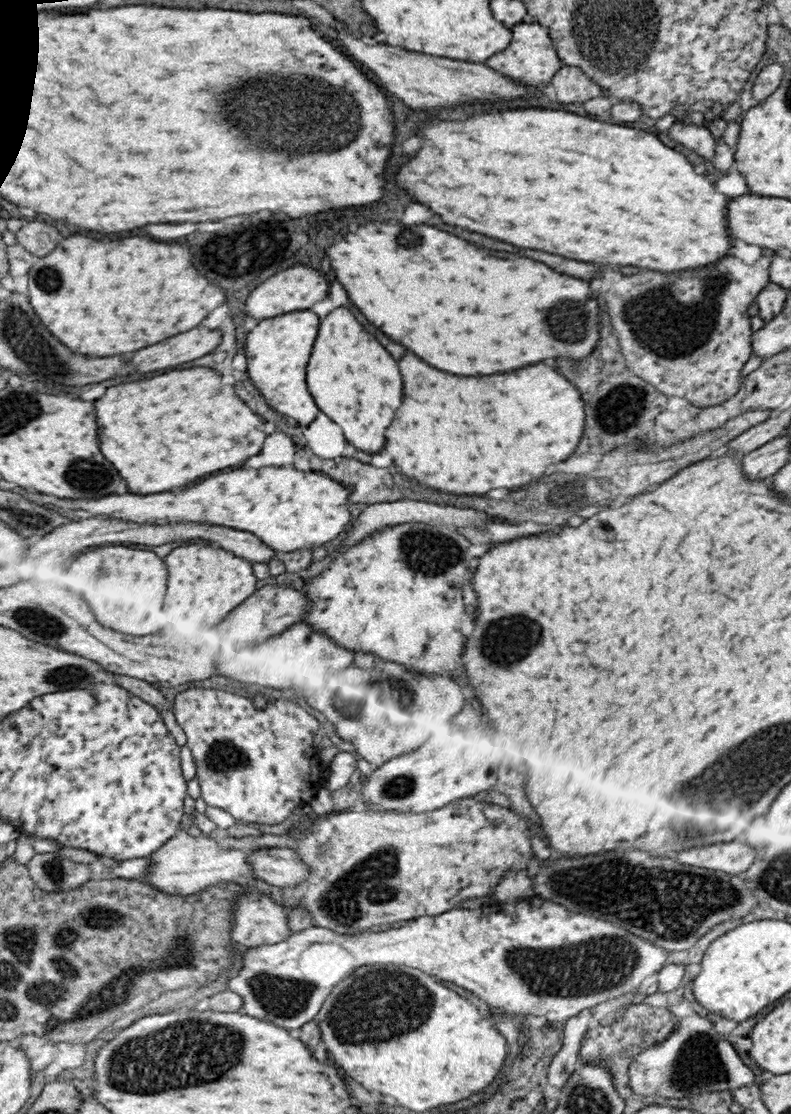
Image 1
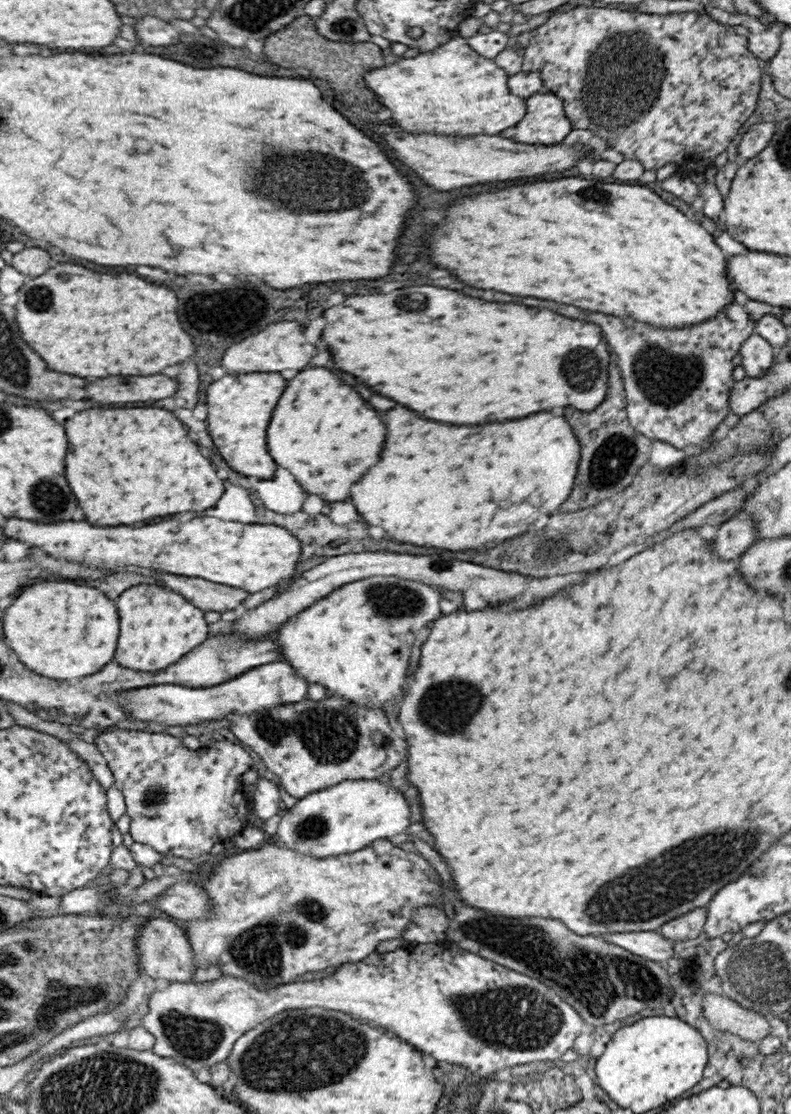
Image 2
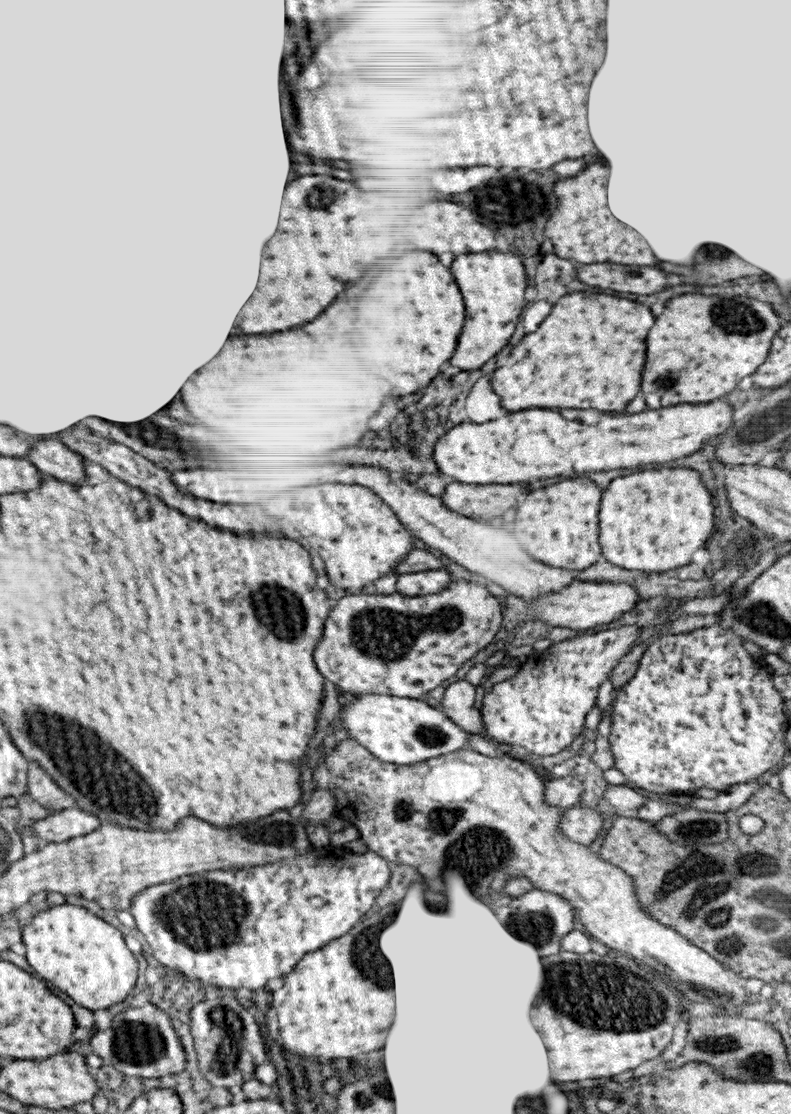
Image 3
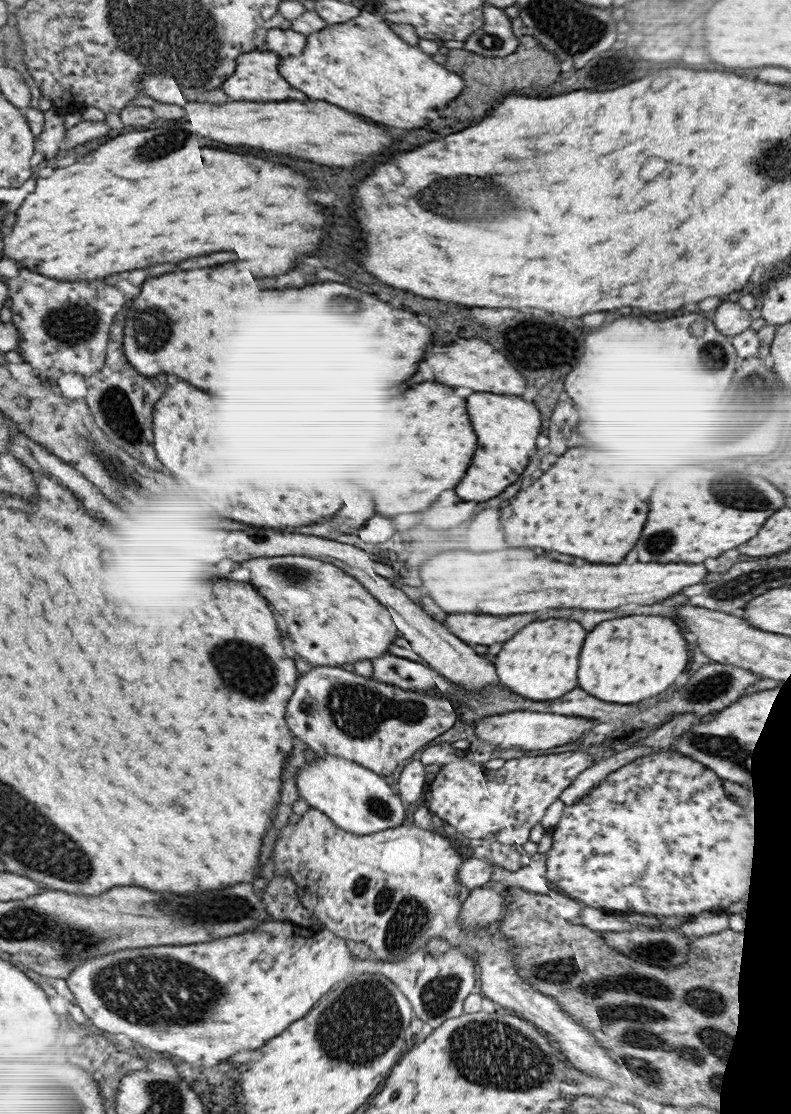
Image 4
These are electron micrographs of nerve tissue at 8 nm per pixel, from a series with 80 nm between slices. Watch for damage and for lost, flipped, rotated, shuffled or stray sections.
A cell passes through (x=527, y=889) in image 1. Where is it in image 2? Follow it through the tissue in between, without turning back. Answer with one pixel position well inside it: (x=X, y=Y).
(x=430, y=925)

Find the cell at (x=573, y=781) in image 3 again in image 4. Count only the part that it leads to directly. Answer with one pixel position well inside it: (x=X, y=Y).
(x=471, y=873)

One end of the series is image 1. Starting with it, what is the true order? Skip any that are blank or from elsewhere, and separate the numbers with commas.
1, 2, 4, 3

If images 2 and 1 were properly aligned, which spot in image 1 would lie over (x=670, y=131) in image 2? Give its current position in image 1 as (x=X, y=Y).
(x=669, y=73)

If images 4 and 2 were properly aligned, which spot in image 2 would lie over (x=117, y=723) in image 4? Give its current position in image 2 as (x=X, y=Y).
(x=569, y=772)

